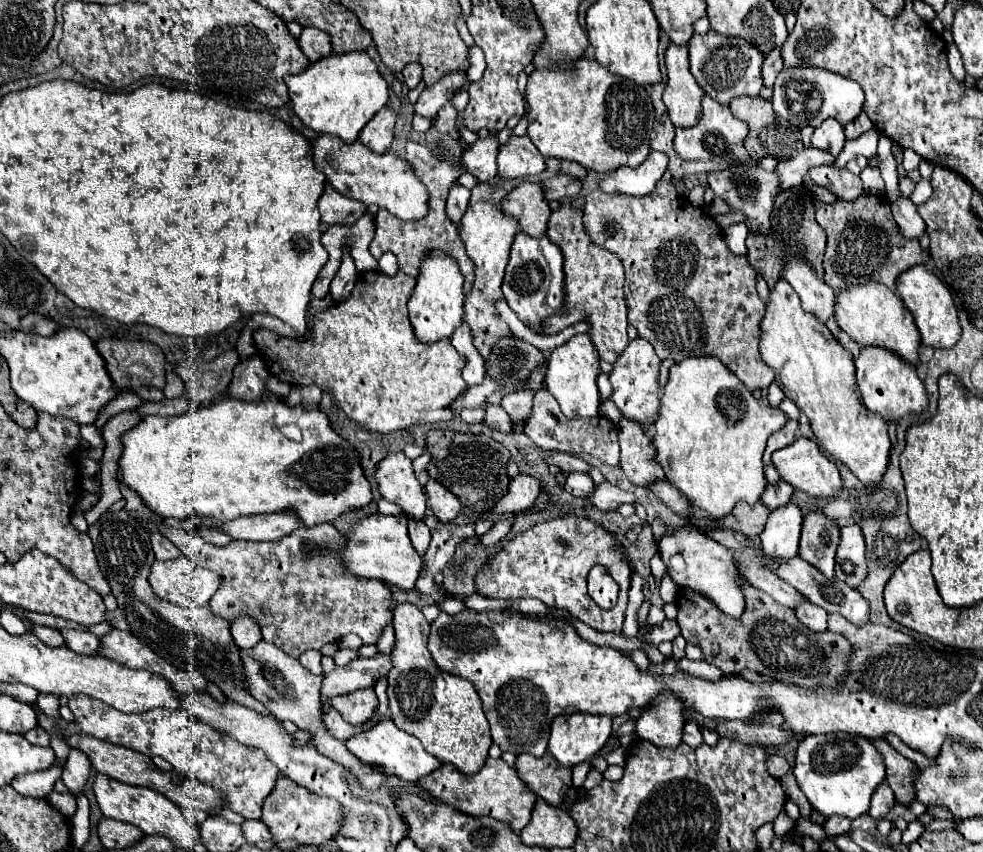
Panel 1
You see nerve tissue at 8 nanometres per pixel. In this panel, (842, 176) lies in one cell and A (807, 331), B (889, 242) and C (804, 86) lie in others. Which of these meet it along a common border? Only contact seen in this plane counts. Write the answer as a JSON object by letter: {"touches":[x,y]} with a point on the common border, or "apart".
{"A":"apart","B":{"touches":[852,199]},"C":"apart"}

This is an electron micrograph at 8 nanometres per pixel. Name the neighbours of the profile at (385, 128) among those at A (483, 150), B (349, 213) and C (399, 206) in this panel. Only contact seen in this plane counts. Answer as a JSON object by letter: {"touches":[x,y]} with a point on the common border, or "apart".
{"A":"apart","B":"apart","C":{"touches":[371,149]}}

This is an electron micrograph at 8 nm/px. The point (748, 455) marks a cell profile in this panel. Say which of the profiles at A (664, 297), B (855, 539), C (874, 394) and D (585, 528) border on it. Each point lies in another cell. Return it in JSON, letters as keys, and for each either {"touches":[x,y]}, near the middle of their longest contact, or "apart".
{"A":{"touches":[722,364]},"B":"apart","C":"apart","D":"apart"}

